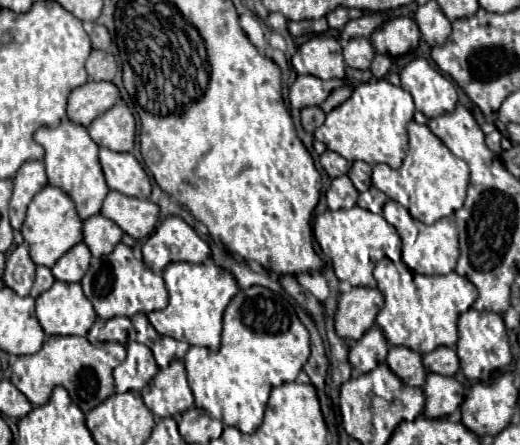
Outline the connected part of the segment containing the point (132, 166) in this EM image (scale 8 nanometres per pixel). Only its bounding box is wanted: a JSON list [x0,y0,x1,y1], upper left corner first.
[99,148,151,198]

